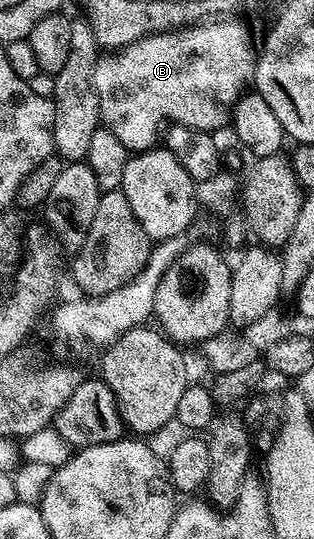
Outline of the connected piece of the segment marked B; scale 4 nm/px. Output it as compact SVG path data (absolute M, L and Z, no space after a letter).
M215 19L223 21L215 21L212 25L203 25L207 23L199 23L194 27L184 27L178 31L168 31L166 33L152 34L147 38L143 38L139 42L127 45L120 51L115 51L111 56L111 70L106 67L98 70L95 78L95 90L99 96L99 116L102 124L109 131L113 131L113 135L117 135L117 139L121 139L121 143L125 143L125 147L129 151L142 151L152 148L160 140L161 128L164 123L174 123L176 125L184 125L185 127L193 127L194 129L202 129L204 131L216 131L222 125L226 126L231 119L231 111L236 101L241 97L244 91L252 84L255 76L255 62L257 60L256 46L251 46L251 33L243 25L238 25L235 19Z

